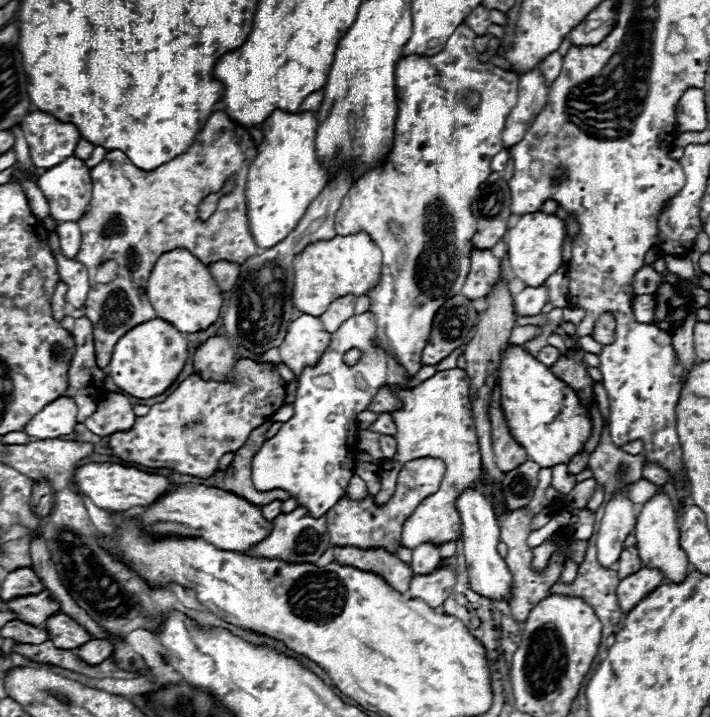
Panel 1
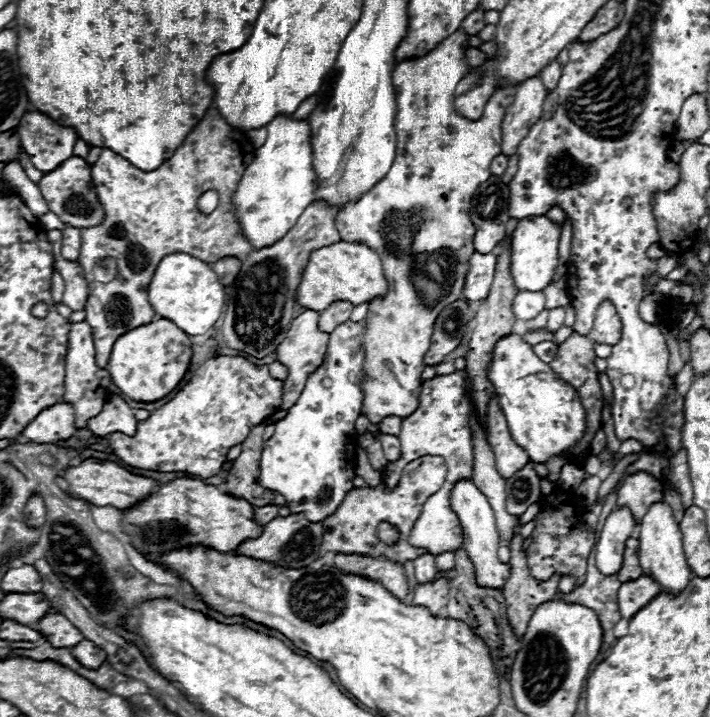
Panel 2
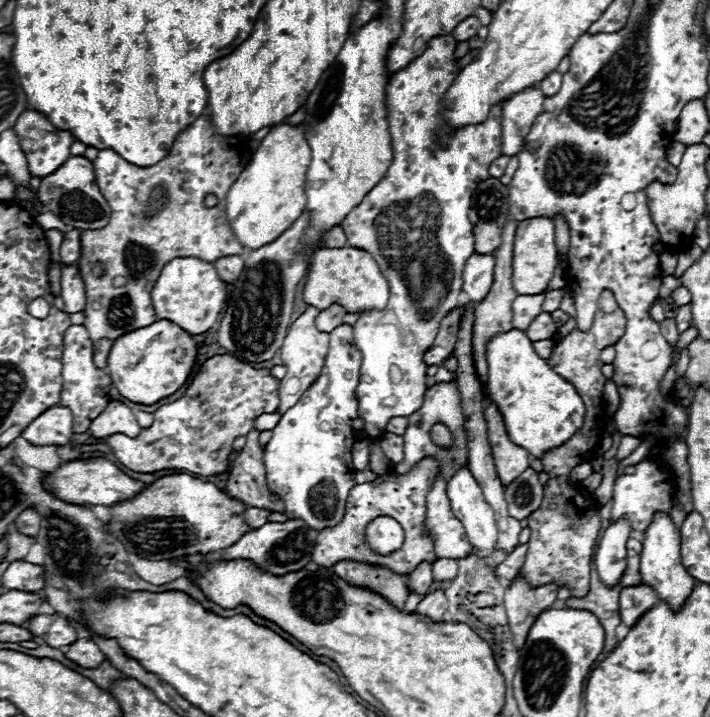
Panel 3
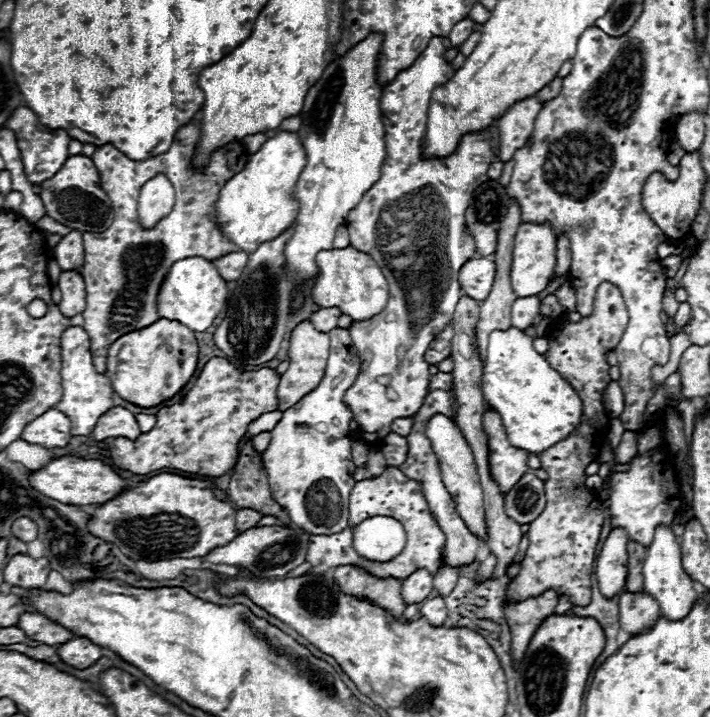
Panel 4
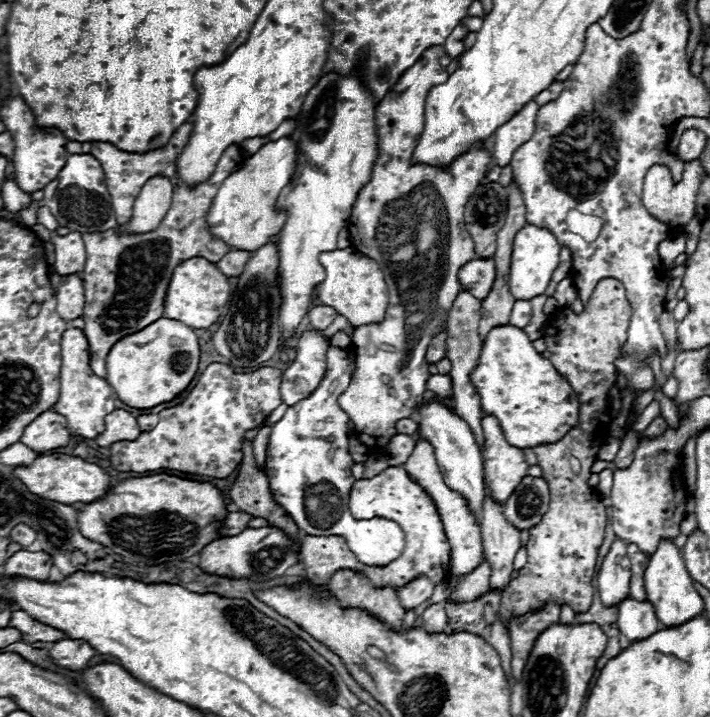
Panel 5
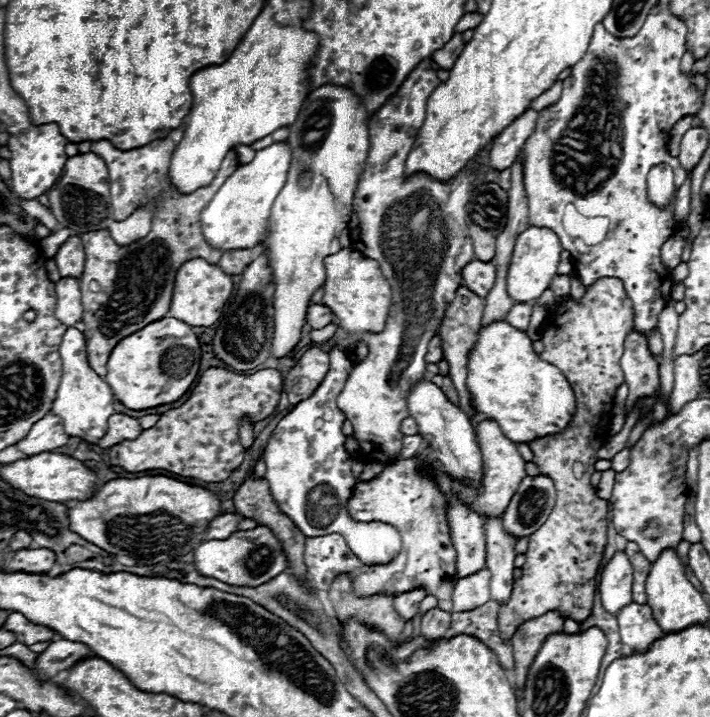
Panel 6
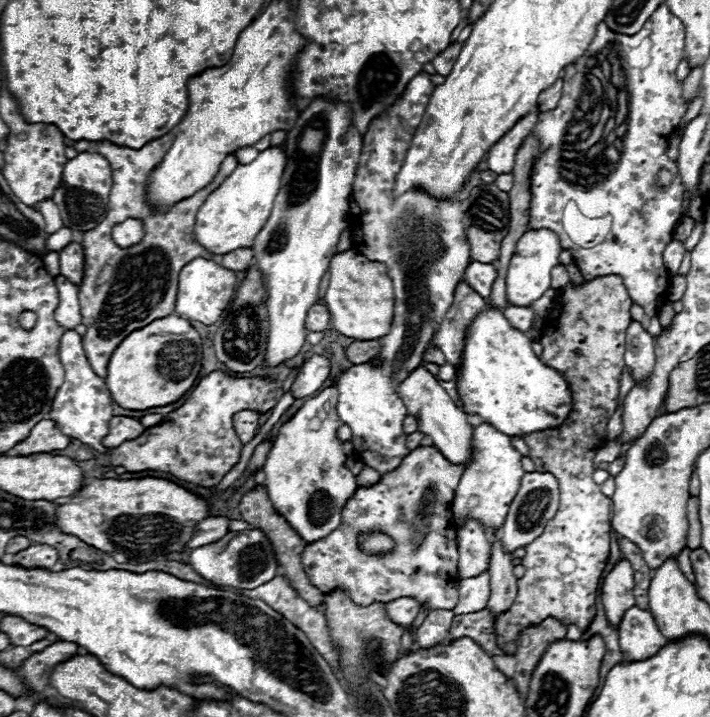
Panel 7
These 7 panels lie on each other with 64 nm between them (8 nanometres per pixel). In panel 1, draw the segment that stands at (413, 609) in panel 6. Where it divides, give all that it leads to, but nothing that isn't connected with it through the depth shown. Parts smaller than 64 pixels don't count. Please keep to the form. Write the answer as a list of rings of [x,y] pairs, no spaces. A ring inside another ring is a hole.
[[[422,544],[412,550],[412,570],[416,574],[430,574],[440,566],[440,548],[432,544]]]

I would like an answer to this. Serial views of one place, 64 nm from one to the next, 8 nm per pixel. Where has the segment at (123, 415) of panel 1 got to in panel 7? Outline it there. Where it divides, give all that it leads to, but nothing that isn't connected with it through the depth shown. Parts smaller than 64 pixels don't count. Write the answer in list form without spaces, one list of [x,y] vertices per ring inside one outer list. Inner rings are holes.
[[[114,416],[114,418],[110,420],[110,432],[108,432],[108,436],[102,440],[102,444],[104,444],[106,448],[116,448],[116,446],[120,446],[120,442],[138,438],[144,430],[146,430],[146,426],[142,426],[142,422],[136,420],[136,418]]]

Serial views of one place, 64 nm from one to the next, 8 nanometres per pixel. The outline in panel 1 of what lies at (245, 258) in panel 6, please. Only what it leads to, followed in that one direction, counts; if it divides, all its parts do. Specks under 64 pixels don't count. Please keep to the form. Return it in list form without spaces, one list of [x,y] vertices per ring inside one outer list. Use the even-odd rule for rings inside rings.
[[[220,260],[220,262],[214,262],[210,264],[210,272],[216,280],[216,284],[220,286],[222,292],[230,290],[236,280],[238,280],[238,272],[240,272],[240,266],[236,262],[228,262],[228,260]]]

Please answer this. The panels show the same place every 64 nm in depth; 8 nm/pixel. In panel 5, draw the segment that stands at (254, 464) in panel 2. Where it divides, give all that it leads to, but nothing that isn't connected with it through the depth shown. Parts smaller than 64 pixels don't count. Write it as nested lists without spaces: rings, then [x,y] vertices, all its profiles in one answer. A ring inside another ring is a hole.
[[[250,440],[242,442],[242,452],[244,452],[244,458],[240,464],[240,474],[230,488],[232,504],[240,512],[248,512],[254,518],[268,520],[268,524],[286,532],[290,540],[296,540],[298,528],[292,522],[292,518],[286,514],[286,510],[282,506],[278,506],[276,500],[272,498],[272,492],[268,486],[268,476],[262,470],[258,470],[258,466],[254,462]]]

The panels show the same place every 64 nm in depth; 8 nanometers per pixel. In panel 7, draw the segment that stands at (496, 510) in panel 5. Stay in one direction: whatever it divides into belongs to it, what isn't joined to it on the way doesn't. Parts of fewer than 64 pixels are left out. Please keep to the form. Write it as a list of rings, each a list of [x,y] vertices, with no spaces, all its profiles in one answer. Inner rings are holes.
[[[494,534],[494,536],[496,536],[496,542],[492,544],[492,558],[490,558],[490,568],[488,568],[492,594],[490,594],[486,608],[498,616],[504,610],[508,610],[508,606],[512,606],[512,602],[518,594],[518,586],[516,586],[516,578],[512,574],[512,568],[514,568],[512,554],[506,554],[502,550],[498,534]]]

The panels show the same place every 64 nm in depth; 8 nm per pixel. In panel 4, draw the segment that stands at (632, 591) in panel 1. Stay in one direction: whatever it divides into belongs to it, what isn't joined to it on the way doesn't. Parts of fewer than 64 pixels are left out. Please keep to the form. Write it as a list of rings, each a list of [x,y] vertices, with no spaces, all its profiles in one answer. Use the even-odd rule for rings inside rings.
[[[624,592],[618,598],[618,606],[620,606],[620,628],[630,636],[648,630],[658,618],[658,602],[646,592],[644,594]]]

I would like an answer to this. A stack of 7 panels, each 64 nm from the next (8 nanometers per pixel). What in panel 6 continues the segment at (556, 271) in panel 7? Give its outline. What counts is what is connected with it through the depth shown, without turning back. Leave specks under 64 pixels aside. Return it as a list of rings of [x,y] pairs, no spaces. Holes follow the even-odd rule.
[[[554,274],[552,278],[552,286],[550,290],[556,294],[556,298],[566,298],[570,294],[570,276],[560,276],[560,274]]]

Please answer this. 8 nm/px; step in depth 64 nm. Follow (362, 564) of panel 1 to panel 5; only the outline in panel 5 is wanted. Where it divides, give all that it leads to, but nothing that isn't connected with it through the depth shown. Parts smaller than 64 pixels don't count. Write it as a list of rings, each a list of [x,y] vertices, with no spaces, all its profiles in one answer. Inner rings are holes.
[[[338,570],[330,582],[332,596],[344,608],[364,608],[386,622],[392,630],[402,628],[404,610],[394,588],[372,588],[372,584],[354,570]]]

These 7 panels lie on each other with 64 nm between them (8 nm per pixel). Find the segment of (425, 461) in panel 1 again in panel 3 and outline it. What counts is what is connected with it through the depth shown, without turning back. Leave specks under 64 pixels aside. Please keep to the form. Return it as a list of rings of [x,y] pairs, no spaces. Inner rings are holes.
[[[422,466],[414,468],[410,474],[392,474],[392,472],[386,472],[384,476],[378,476],[374,482],[364,482],[364,484],[356,484],[350,494],[348,494],[348,502],[346,502],[346,514],[342,518],[342,522],[330,530],[322,530],[318,536],[316,536],[316,546],[312,550],[312,562],[318,564],[320,568],[330,568],[334,566],[336,562],[340,560],[356,560],[356,562],[368,562],[372,566],[384,566],[384,568],[390,568],[392,572],[404,576],[408,572],[412,572],[420,562],[436,562],[436,552],[434,552],[434,542],[428,534],[424,534],[424,520],[426,520],[426,494],[430,490],[430,478],[424,474],[424,472],[432,472],[434,476],[434,470],[424,470]],[[378,516],[390,516],[394,520],[400,522],[400,526],[404,528],[404,544],[398,552],[392,552],[390,556],[376,556],[370,552],[370,548],[364,544],[364,528],[370,520],[378,518]]]

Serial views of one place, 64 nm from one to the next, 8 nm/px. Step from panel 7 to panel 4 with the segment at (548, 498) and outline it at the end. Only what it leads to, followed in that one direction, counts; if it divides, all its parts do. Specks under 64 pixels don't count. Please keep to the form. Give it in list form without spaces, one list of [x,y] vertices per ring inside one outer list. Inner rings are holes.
[[[532,472],[524,474],[520,482],[506,494],[506,514],[518,524],[534,522],[546,506],[544,482]]]

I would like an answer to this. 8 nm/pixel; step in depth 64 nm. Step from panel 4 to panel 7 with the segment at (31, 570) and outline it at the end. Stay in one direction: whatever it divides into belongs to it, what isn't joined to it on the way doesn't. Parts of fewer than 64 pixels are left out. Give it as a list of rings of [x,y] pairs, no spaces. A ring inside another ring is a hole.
[[[32,544],[26,550],[12,556],[12,564],[24,568],[46,568],[50,570],[58,560],[58,550],[48,544]]]

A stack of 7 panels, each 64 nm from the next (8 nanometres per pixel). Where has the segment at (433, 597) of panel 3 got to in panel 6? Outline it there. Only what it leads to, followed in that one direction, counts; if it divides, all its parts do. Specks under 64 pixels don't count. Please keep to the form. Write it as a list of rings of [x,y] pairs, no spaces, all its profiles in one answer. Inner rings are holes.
[[[432,608],[420,622],[420,636],[426,640],[438,640],[438,638],[446,638],[446,630],[450,626],[450,612],[440,610],[440,608]]]

